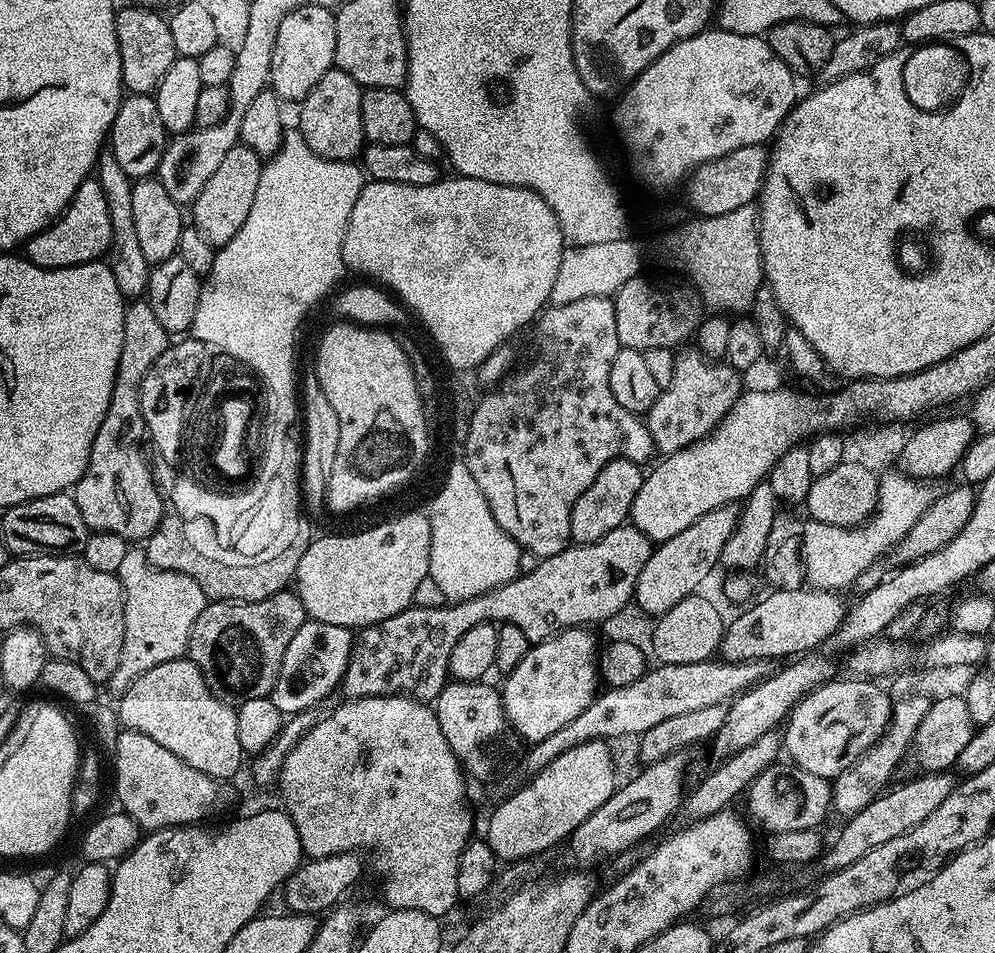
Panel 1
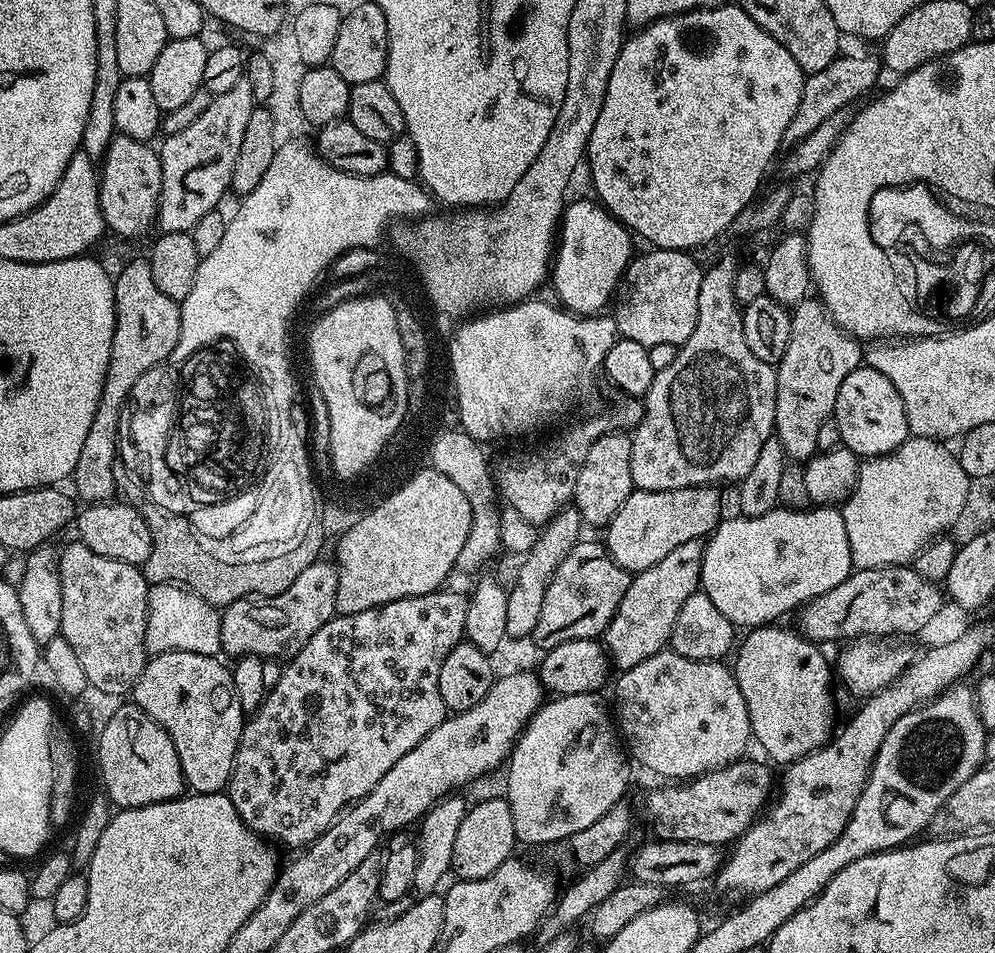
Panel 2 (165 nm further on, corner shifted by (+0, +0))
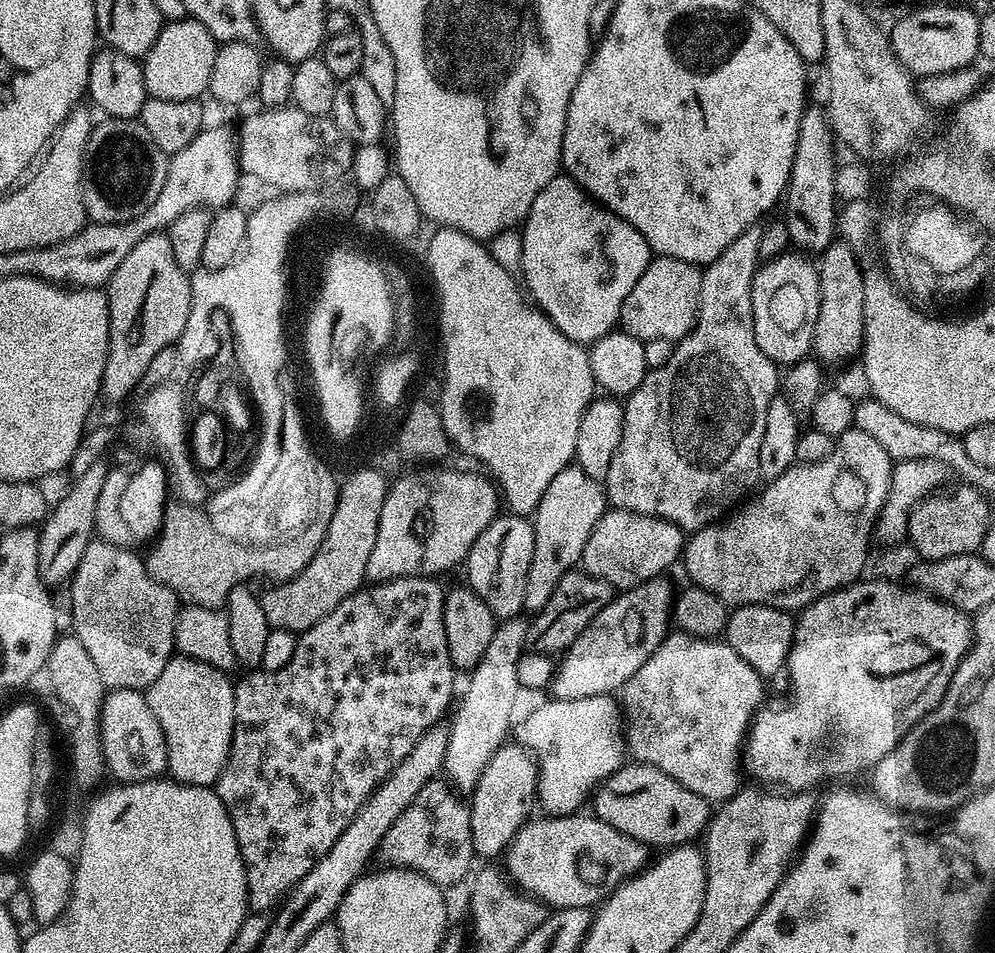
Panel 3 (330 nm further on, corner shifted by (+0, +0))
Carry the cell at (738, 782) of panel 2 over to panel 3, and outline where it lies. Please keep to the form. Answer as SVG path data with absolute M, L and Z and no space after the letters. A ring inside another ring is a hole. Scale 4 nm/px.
M637 762L625 763L623 767L601 781L594 789L590 804L596 807L593 808L594 814L602 822L614 826L614 830L618 830L635 840L640 840L653 849L660 848L656 850L667 850L695 841L695 836L698 835L697 837L699 837L710 823L709 801L696 793L692 793L686 786L680 785L662 770L656 769L652 765Z

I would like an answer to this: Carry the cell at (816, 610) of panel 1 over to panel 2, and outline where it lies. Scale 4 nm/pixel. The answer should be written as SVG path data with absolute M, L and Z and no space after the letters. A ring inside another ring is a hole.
M895 564L881 568L856 568L848 575L846 582L838 582L834 590L826 590L826 594L808 601L799 609L798 628L813 642L821 642L820 640L851 642L857 638L892 638L897 634L904 638L912 638L908 636L922 631L939 612L941 615L945 604L946 596L941 585L922 578L922 574L915 572L911 566Z

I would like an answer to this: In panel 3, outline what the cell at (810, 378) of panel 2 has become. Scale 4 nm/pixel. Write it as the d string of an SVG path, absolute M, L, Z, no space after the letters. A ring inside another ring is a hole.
M833 239L818 256L820 274L820 305L818 322L814 322L811 355L821 365L844 366L861 355L864 347L864 320L862 310L863 270L852 244Z

